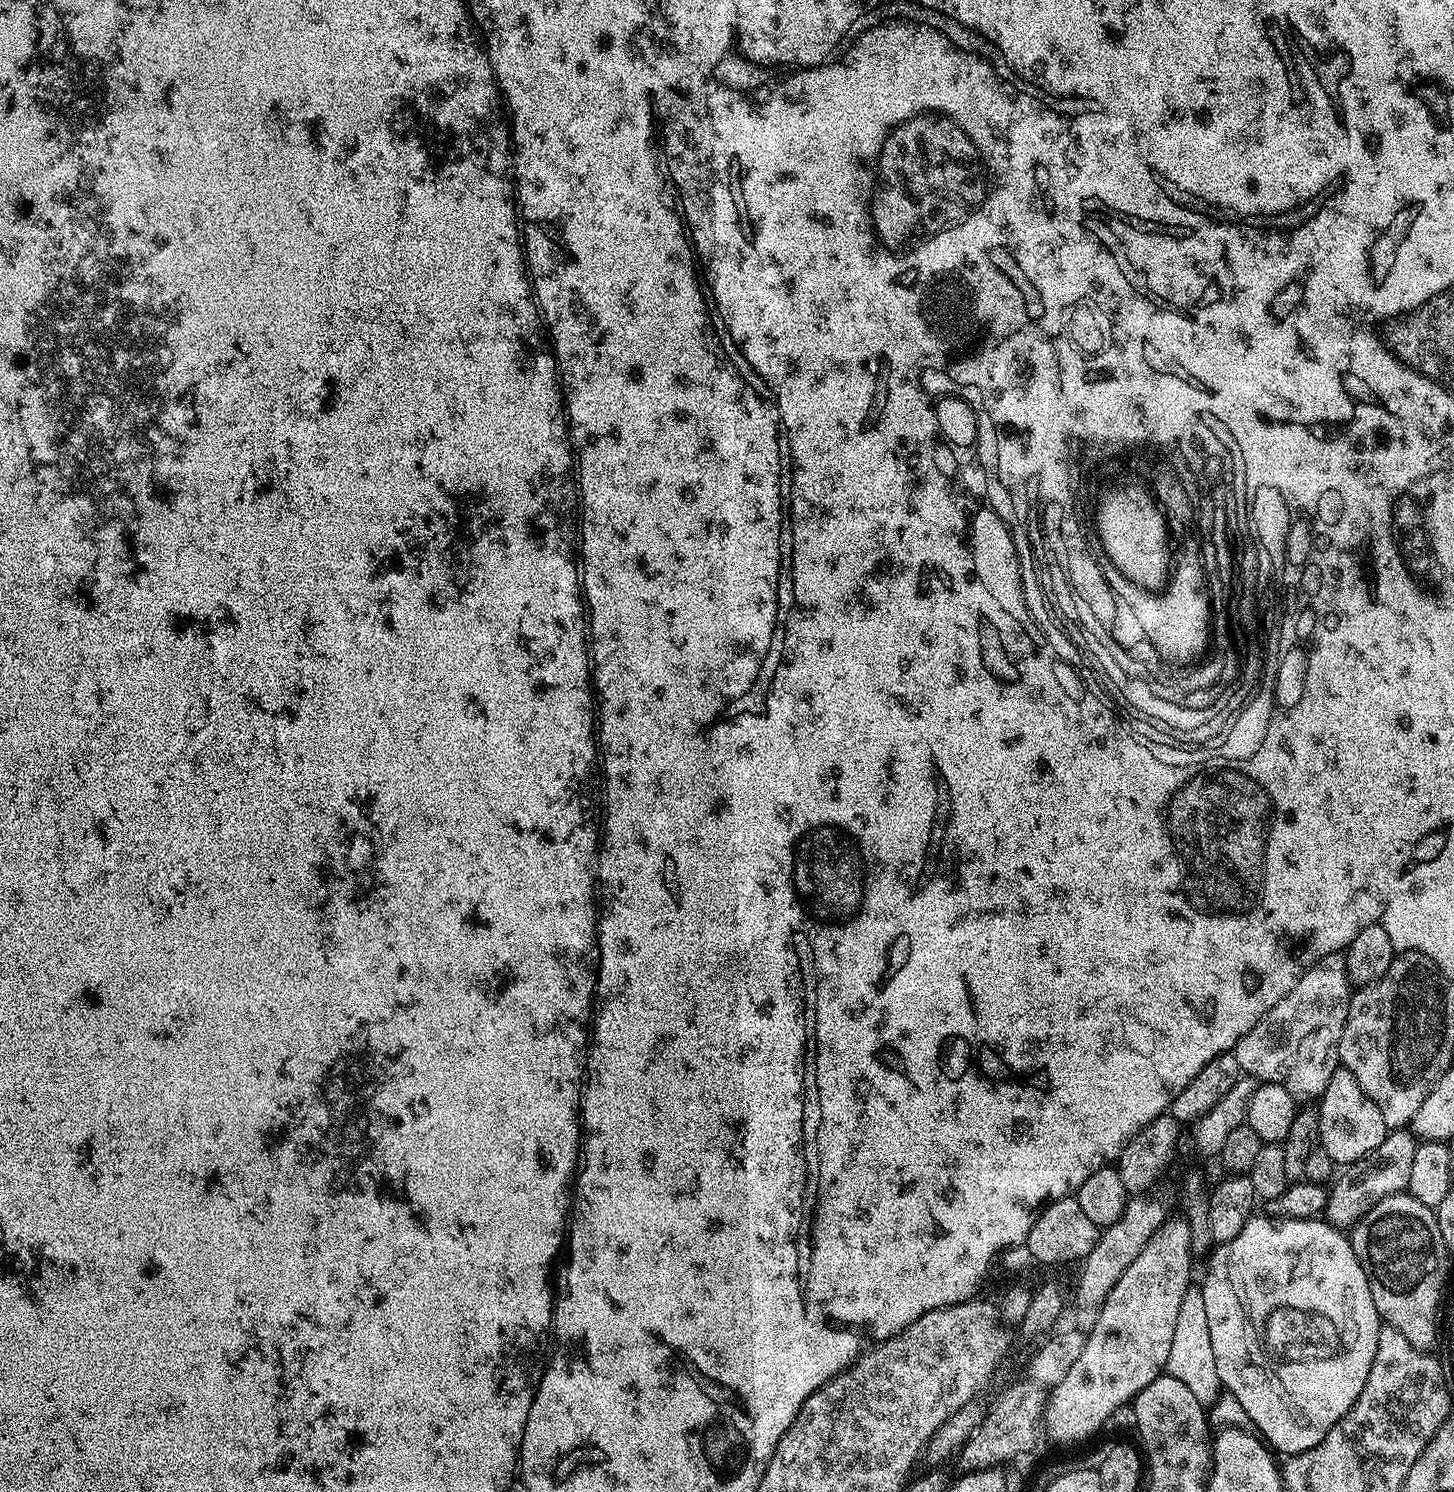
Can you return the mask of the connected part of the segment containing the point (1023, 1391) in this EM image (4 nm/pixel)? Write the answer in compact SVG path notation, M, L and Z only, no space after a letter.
M1031 1378L1012 1384L992 1404L985 1416L979 1417L976 1429L958 1454L961 1473L976 1472L980 1468L995 1468L1007 1465L1007 1460L1024 1456L1036 1443L1042 1440L1045 1427L1046 1392Z

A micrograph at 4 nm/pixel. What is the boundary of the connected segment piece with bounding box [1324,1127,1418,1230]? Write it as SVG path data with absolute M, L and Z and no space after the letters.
M1407 1127L1397 1128L1389 1131L1382 1146L1370 1150L1370 1154L1366 1154L1361 1160L1347 1165L1341 1171L1344 1173L1335 1177L1330 1188L1328 1205L1324 1208L1328 1223L1333 1228L1351 1229L1371 1208L1382 1202L1382 1198L1390 1198L1405 1191L1410 1182L1410 1166L1414 1163L1417 1143L1417 1137Z

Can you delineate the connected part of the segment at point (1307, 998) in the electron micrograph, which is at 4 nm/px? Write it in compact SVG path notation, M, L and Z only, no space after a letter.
M1335 952L1326 958L1322 958L1298 978L1298 986L1290 990L1267 1012L1235 1046L1238 1066L1245 1077L1266 1084L1280 1084L1297 1101L1312 1102L1321 1096L1330 1082L1330 1074L1340 1064L1340 1039L1342 1030L1346 1026L1346 1014L1348 1003L1352 1000L1353 985L1348 979L1348 966L1345 957Z

